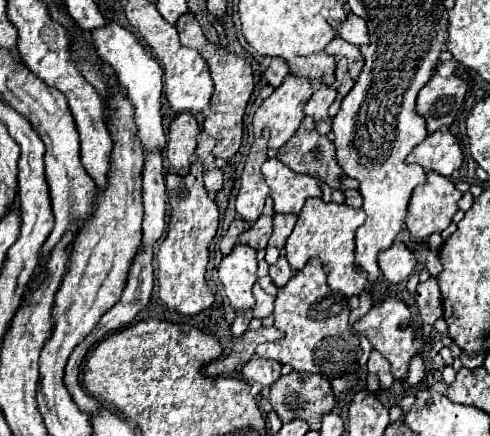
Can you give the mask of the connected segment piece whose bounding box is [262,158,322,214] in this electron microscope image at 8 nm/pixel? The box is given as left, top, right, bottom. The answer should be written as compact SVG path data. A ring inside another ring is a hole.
M268 158L262 164L262 174L270 186L274 210L282 214L298 214L310 196L322 196L320 180L310 174L296 174L278 158Z

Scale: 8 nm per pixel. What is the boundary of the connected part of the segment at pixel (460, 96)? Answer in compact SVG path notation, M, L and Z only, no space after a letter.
M434 74L430 82L420 90L416 106L418 112L426 118L428 132L450 126L462 110L468 84L460 76L444 78Z

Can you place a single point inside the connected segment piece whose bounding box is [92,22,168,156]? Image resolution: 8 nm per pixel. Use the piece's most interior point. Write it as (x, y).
(140, 75)

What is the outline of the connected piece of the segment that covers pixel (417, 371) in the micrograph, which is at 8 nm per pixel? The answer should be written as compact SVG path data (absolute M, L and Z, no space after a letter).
M418 352L412 362L410 362L410 372L408 372L408 378L406 378L406 388L410 386L416 386L424 376L424 360L422 360L422 354Z

